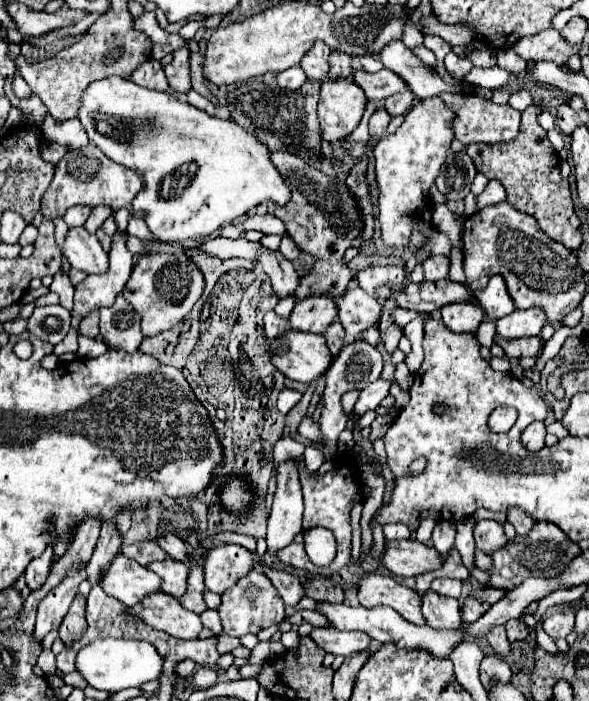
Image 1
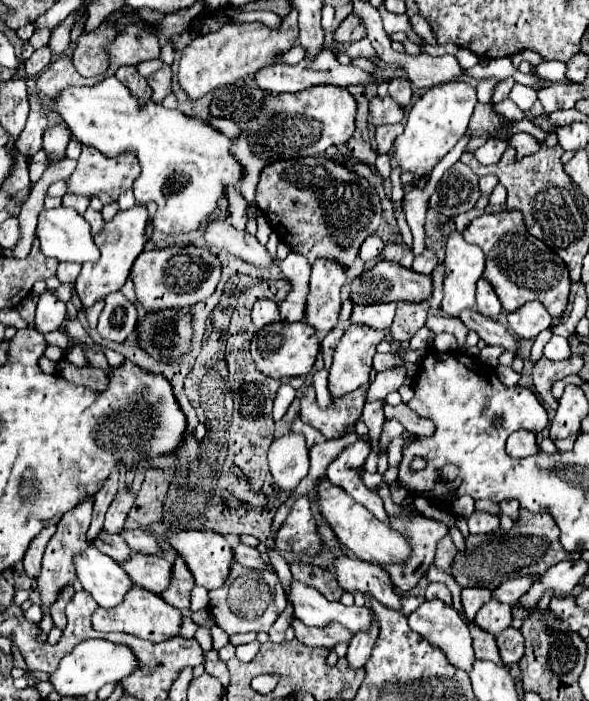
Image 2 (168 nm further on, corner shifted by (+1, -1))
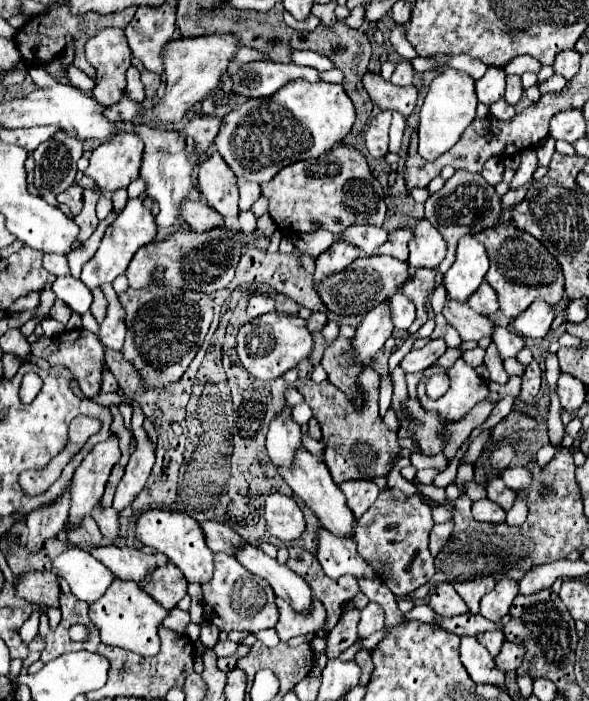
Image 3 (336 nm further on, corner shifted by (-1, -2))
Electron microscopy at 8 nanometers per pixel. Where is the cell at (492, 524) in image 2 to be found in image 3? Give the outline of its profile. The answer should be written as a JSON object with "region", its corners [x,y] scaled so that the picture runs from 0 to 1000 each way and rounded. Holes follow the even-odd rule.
{"region":[[[818,710],[812,716],[805,716],[801,722],[801,730],[805,730],[805,739],[815,742],[815,745],[856,745],[859,742],[859,730],[835,713],[829,710]]]}

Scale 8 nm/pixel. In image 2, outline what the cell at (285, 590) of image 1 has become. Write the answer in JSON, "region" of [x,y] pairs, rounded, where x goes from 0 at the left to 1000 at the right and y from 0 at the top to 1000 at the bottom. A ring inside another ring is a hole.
{"region":[[[397,777],[397,800],[414,806],[414,809],[424,809],[424,812],[448,812],[448,815],[465,815],[462,803],[445,803],[441,797],[441,789],[428,780],[418,780],[418,777]]]}

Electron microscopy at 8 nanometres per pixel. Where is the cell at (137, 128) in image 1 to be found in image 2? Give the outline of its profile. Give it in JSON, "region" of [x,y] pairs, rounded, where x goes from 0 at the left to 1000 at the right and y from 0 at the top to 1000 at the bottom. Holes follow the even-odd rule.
{"region":[[[183,110],[156,124],[119,124],[105,130],[105,136],[92,144],[92,158],[115,175],[122,193],[129,193],[143,207],[163,210],[180,224],[200,224],[217,213],[228,213],[241,238],[238,252],[228,258],[228,278],[241,292],[255,287],[268,292],[258,321],[275,332],[323,332],[346,324],[370,298],[370,290],[384,281],[384,267],[407,264],[414,252],[414,238],[397,221],[390,221],[394,198],[360,178],[319,167],[302,155],[282,155],[275,147],[261,147],[258,141],[238,150],[238,141],[197,110]]]}

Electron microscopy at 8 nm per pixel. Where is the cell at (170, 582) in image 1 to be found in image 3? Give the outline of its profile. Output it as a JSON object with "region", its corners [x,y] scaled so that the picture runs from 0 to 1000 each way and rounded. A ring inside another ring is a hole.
{"region":[[[160,779],[149,785],[160,796],[166,796],[194,822],[207,827],[238,830],[258,810],[265,810],[265,799],[255,787],[244,787],[241,782],[217,782],[217,779]]]}

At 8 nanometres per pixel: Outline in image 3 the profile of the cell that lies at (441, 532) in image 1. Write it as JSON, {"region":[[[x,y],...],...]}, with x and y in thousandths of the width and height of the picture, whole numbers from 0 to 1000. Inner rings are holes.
{"region":[[[672,696],[645,702],[638,716],[608,739],[601,759],[608,787],[676,853],[686,853],[693,845],[713,839],[737,822],[737,796],[727,785],[727,762],[733,748],[737,742],[730,722],[723,722],[706,705],[686,708]]]}

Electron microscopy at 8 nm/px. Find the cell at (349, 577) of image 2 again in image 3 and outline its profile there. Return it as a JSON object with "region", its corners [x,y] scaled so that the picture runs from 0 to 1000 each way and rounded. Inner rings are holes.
{"region":[[[540,750],[537,762],[537,796],[560,825],[577,825],[584,819],[598,819],[604,825],[638,825],[638,816],[608,790],[604,770],[598,765],[567,765],[550,750]]]}

